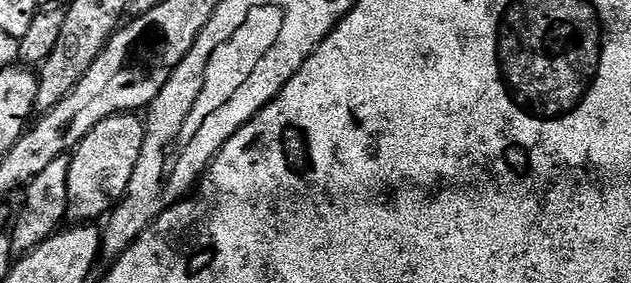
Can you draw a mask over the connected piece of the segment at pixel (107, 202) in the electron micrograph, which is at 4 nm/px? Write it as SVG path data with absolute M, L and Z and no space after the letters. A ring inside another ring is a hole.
M137 113L107 117L107 121L99 121L99 125L95 125L95 129L83 137L69 160L65 217L70 224L89 225L97 221L93 219L104 220L117 206L131 185L144 140L145 123Z

